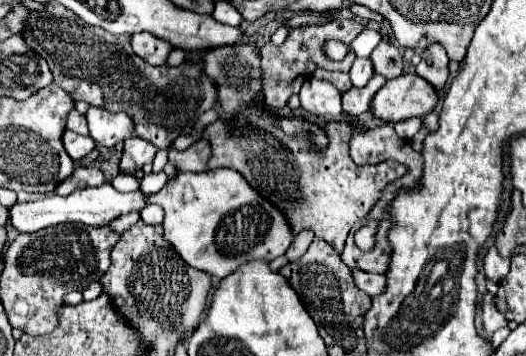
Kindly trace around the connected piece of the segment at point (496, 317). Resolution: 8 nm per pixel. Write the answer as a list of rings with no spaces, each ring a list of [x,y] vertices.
[[[484,293],[484,297],[482,297],[482,327],[486,331],[486,336],[492,337],[496,330],[506,327],[506,325],[508,325],[506,317],[496,311],[494,297],[490,293]]]

